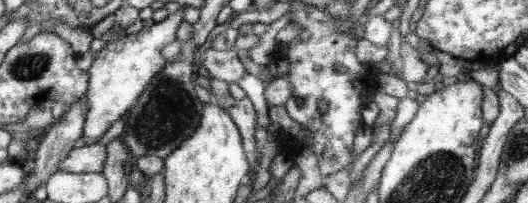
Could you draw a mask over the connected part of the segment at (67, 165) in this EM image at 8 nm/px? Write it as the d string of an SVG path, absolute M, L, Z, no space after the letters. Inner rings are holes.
M99 144L73 148L72 152L60 165L67 173L95 173L101 174L106 160L106 148Z

